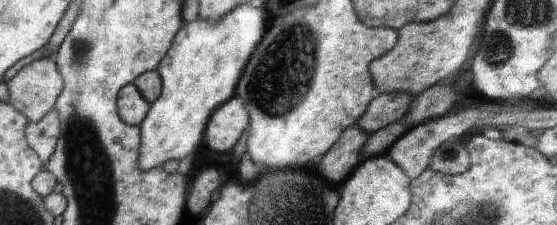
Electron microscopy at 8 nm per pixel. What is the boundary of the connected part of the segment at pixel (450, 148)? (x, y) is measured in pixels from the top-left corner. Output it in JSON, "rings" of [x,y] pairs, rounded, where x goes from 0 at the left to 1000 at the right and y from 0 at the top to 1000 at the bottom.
{"rings":[[[811,609],[779,671],[768,747],[794,778],[837,769],[842,756],[840,738],[846,738],[846,720],[840,720],[842,676],[837,676],[837,662],[829,649],[829,631]]]}

